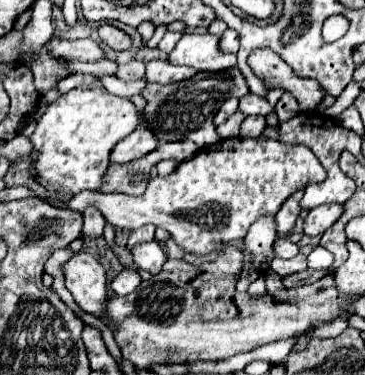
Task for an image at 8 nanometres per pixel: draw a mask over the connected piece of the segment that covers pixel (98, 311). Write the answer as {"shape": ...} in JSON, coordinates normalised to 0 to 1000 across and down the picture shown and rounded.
{"shape":[[[216,669],[184,696],[178,765],[233,835],[266,851],[288,840],[293,733],[282,707],[255,680]]]}

